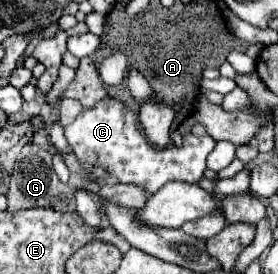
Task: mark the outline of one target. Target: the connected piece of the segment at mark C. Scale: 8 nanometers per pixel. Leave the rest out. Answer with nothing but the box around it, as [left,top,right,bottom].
[65,98,215,194]

